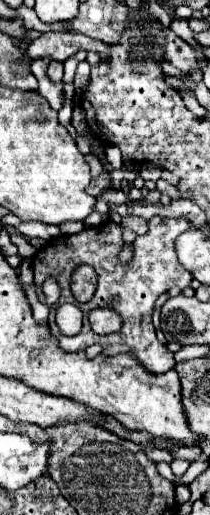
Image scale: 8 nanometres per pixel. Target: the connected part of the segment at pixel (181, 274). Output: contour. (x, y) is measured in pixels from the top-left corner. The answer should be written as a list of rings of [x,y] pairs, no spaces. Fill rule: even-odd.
[[[153,217],[149,219],[149,231],[143,237],[137,237],[133,241],[133,259],[129,263],[119,261],[119,253],[125,245],[121,237],[121,227],[115,225],[113,221],[99,225],[99,227],[89,227],[83,233],[67,235],[63,237],[63,243],[51,243],[41,251],[41,259],[33,259],[33,271],[35,271],[35,287],[37,287],[37,297],[41,303],[45,303],[45,295],[41,291],[41,285],[47,277],[55,277],[61,285],[61,297],[59,305],[63,303],[77,303],[71,289],[69,289],[69,271],[73,271],[79,265],[91,265],[95,267],[99,275],[97,291],[89,303],[77,303],[79,309],[83,311],[83,327],[75,337],[63,337],[57,323],[55,323],[55,305],[51,307],[49,315],[49,329],[55,337],[59,337],[59,345],[63,351],[83,351],[89,345],[99,343],[103,347],[103,355],[119,355],[119,353],[133,353],[151,373],[165,373],[175,367],[173,353],[167,349],[165,343],[161,343],[155,335],[153,323],[151,323],[151,313],[157,297],[171,287],[187,287],[193,279],[193,275],[179,263],[177,253],[175,253],[175,239],[193,229],[193,225],[187,219],[165,219],[165,217]],[[95,307],[111,307],[123,317],[123,327],[119,333],[113,335],[97,335],[93,333],[87,315]]]

